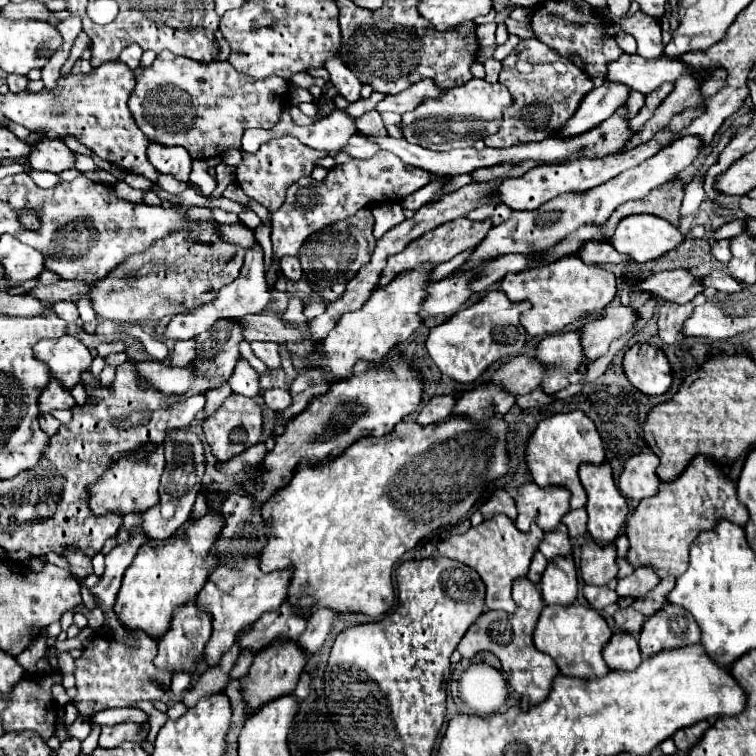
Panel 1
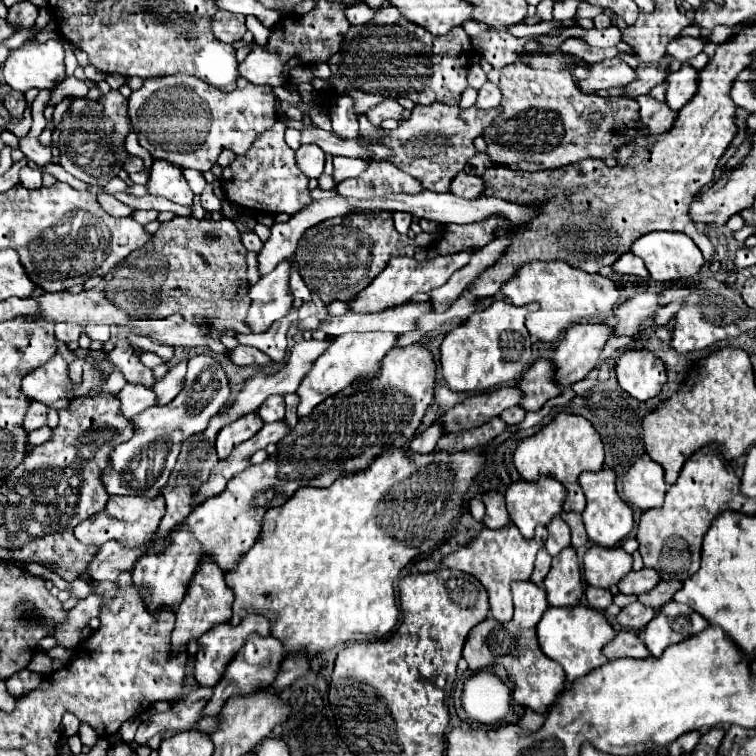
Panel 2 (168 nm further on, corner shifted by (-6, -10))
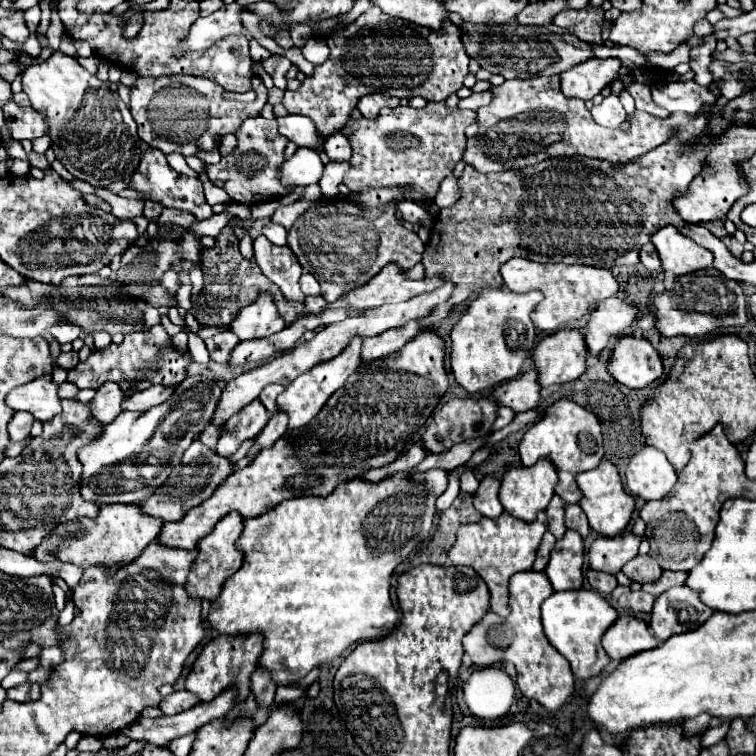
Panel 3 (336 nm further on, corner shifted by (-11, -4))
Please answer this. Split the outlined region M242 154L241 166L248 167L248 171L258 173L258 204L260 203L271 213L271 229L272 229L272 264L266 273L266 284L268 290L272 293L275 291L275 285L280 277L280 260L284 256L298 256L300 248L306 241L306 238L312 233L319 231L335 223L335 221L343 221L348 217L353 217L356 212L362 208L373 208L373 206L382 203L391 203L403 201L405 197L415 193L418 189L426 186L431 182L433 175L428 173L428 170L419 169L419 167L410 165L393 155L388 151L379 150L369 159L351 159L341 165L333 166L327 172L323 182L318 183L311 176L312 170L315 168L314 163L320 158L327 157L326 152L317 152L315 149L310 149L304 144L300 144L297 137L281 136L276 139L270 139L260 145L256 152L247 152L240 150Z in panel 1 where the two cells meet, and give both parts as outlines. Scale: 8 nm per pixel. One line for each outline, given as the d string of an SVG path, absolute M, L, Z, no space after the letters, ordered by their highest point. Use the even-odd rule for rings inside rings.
M281 136L270 139L260 145L256 152L240 150L242 154L241 166L248 167L248 171L258 173L258 204L260 203L269 213L275 213L286 200L287 190L302 177L310 176L315 168L314 163L320 158L327 157L326 152L317 152L304 144L300 144L297 137Z
M379 150L369 159L351 159L341 165L333 166L323 182L318 183L311 176L302 177L288 190L286 200L275 213L271 214L272 264L266 273L268 290L275 291L280 277L280 260L284 256L298 256L306 238L335 223L353 217L362 208L373 208L382 203L403 201L405 197L431 182L433 175L428 170L410 165L388 151Z

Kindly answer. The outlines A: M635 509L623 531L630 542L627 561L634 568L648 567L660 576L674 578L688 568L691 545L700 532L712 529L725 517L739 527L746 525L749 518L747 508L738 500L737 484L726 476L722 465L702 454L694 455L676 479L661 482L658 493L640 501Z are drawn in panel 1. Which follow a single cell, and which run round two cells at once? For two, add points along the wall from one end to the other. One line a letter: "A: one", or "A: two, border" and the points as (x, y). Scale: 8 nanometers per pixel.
A: one

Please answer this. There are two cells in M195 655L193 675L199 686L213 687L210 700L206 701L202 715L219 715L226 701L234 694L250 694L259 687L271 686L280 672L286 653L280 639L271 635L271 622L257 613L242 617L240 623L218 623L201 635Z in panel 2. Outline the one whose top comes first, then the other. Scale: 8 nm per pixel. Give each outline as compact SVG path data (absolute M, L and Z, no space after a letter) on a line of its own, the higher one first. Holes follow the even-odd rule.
M257 613L248 614L242 617L240 623L232 624L229 622L218 623L206 632L205 635L201 635L198 642L198 653L195 655L195 670L193 675L195 681L198 682L199 686L216 686L216 683L220 681L224 670L234 660L234 656L237 655L238 651L242 649L246 638L250 634L260 634L262 636L271 635L271 622L265 615Z
M250 634L246 638L246 642L242 649L234 656L234 660L230 662L220 681L213 686L213 694L210 700L206 701L202 715L219 715L226 701L231 699L234 694L250 694L251 691L258 690L259 687L271 686L276 675L280 672L282 660L285 659L286 653L280 639L273 635L262 636L260 634Z

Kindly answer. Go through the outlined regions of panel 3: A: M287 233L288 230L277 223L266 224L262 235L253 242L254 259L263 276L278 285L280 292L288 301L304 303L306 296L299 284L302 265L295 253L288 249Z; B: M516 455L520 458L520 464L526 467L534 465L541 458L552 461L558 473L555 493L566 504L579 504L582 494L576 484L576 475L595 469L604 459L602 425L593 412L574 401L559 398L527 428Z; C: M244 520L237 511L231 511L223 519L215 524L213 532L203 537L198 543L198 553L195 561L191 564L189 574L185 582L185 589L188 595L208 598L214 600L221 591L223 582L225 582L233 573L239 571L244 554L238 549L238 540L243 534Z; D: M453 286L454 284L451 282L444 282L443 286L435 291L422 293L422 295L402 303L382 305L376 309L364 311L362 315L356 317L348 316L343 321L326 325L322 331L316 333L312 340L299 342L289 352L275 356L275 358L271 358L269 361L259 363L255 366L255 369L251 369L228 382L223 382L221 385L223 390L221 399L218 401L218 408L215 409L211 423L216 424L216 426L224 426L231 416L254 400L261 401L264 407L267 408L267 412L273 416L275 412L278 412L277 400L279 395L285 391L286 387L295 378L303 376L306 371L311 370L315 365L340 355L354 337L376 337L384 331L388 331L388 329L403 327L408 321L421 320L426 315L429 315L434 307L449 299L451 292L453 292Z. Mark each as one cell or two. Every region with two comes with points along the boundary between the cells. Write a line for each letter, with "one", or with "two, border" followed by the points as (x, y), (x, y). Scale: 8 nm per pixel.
A: two, border (262, 234), (275, 244), (286, 246)
B: one
C: one
D: two, border (285, 388), (279, 383), (269, 383), (260, 391), (258, 399)

